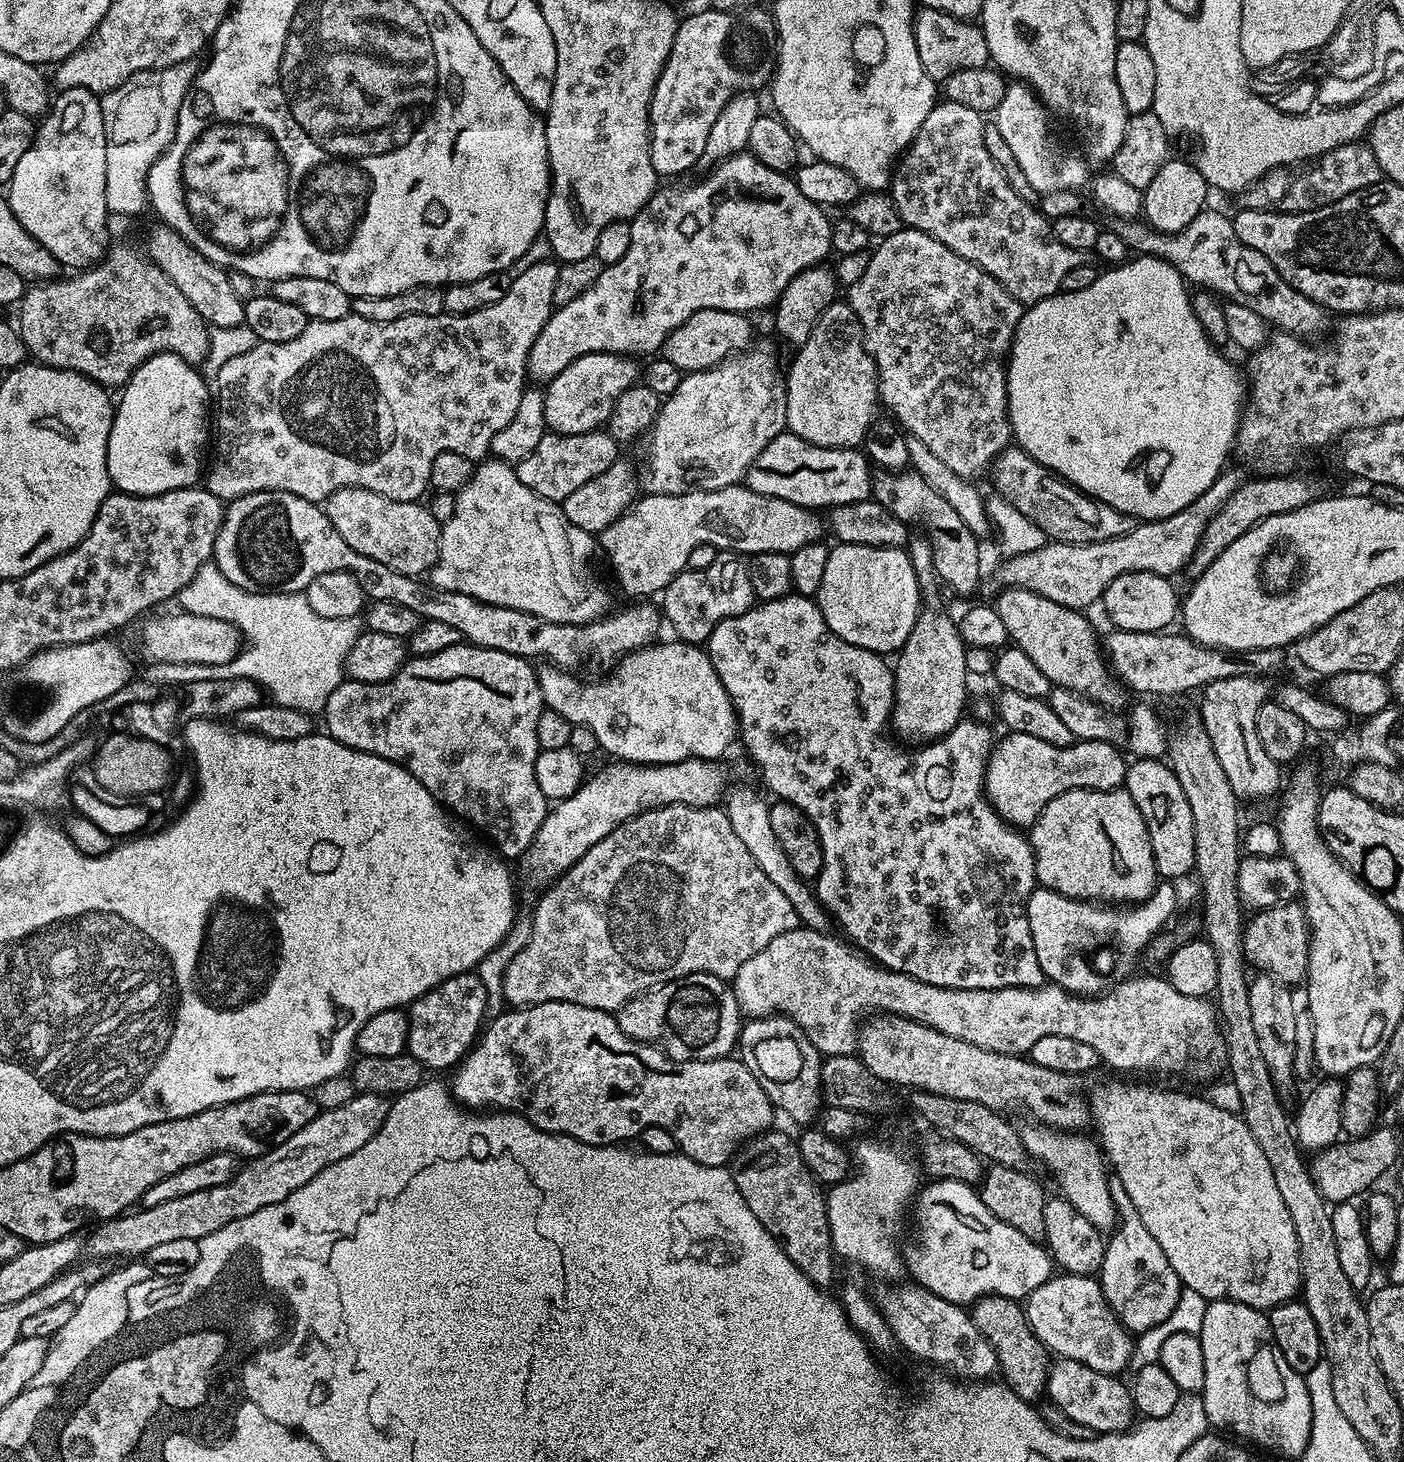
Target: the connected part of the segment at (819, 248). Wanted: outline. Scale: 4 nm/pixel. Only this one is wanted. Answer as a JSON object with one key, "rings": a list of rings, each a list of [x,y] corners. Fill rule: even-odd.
{"rings":[[[745,150],[738,152],[728,160],[724,160],[717,164],[715,168],[707,173],[705,180],[700,180],[697,184],[688,184],[685,188],[664,188],[657,187],[656,193],[652,195],[646,202],[646,206],[637,216],[632,217],[630,223],[630,250],[626,250],[625,256],[618,262],[607,265],[601,271],[600,276],[594,282],[594,286],[590,286],[582,294],[578,294],[578,298],[574,298],[574,302],[566,302],[566,306],[556,308],[551,318],[546,322],[546,326],[542,326],[542,334],[538,334],[538,338],[534,342],[534,346],[528,355],[527,375],[532,376],[541,382],[547,382],[555,378],[558,374],[562,374],[562,370],[566,370],[566,366],[570,366],[572,362],[586,355],[599,354],[600,352],[608,352],[611,356],[623,356],[625,358],[641,358],[647,357],[649,354],[656,354],[663,349],[664,339],[669,336],[675,328],[682,326],[686,322],[686,318],[690,318],[694,314],[698,314],[702,310],[726,310],[727,312],[739,312],[741,314],[753,314],[759,308],[771,309],[776,301],[780,299],[780,295],[786,290],[786,286],[796,277],[804,268],[815,268],[832,252],[832,225],[831,219],[827,220],[825,209],[820,205],[810,202],[809,200],[800,200],[800,236],[796,236],[796,232],[792,232],[792,228],[796,228],[796,224],[788,224],[788,240],[780,240],[780,236],[772,236],[772,204],[792,204],[792,196],[796,196],[796,192],[792,192],[792,185],[795,179],[789,178],[783,172],[775,172],[762,166],[758,162],[756,156]]]}

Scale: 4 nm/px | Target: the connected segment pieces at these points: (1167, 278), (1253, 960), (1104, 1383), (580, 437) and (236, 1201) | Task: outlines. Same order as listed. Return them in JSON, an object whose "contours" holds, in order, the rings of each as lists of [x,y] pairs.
{"contours":[[[[1137,255],[1135,258],[1129,259],[1123,264],[1117,264],[1109,267],[1108,272],[1101,271],[1096,277],[1094,286],[1086,286],[1086,290],[1078,290],[1077,292],[1059,291],[1054,296],[1048,297],[1046,300],[1039,300],[1037,304],[1031,305],[1025,311],[1024,316],[1018,322],[1016,333],[1012,339],[1012,350],[1006,357],[1006,371],[1008,374],[1008,420],[1012,424],[1012,435],[1015,443],[1030,458],[1034,458],[1043,468],[1049,468],[1055,476],[1062,480],[1068,481],[1074,487],[1085,492],[1087,496],[1093,500],[1101,500],[1106,506],[1114,506],[1114,510],[1118,510],[1124,516],[1133,516],[1138,522],[1153,522],[1156,520],[1166,520],[1186,510],[1195,500],[1202,494],[1206,494],[1206,490],[1210,490],[1210,486],[1216,479],[1220,477],[1221,472],[1225,471],[1228,455],[1234,452],[1234,445],[1237,443],[1238,429],[1242,423],[1242,405],[1246,400],[1246,380],[1240,377],[1240,372],[1208,341],[1208,332],[1204,329],[1202,321],[1196,317],[1196,312],[1192,309],[1192,296],[1188,293],[1189,285],[1186,283],[1183,274],[1181,274],[1175,266],[1166,260],[1160,260],[1156,256]]],[[[1285,902],[1273,908],[1262,908],[1255,913],[1252,921],[1243,925],[1244,959],[1253,968],[1256,967],[1282,985],[1303,985],[1308,975],[1308,919],[1304,916],[1304,909],[1299,903]]],[[[1057,1359],[1048,1369],[1046,1377],[1046,1396],[1052,1399],[1052,1404],[1072,1424],[1080,1428],[1089,1428],[1089,1433],[1096,1434],[1101,1431],[1100,1415],[1104,1412],[1104,1404],[1108,1407],[1109,1433],[1126,1432],[1133,1427],[1134,1409],[1129,1389],[1119,1384],[1116,1376],[1107,1376],[1094,1372],[1073,1360]]],[[[597,430],[578,434],[577,436],[557,436],[546,434],[542,442],[520,464],[515,465],[516,483],[529,488],[533,495],[544,502],[556,500],[563,502],[578,490],[578,486],[586,486],[598,474],[602,474],[618,458],[617,441],[607,431]]],[[[361,1092],[346,1102],[346,1106],[338,1106],[338,1110],[321,1111],[302,1130],[298,1130],[298,1134],[271,1148],[265,1156],[257,1156],[245,1163],[248,1165],[245,1168],[243,1165],[227,1184],[214,1186],[210,1190],[198,1190],[198,1194],[188,1194],[176,1198],[174,1202],[144,1208],[140,1212],[133,1211],[103,1223],[102,1230],[87,1241],[87,1251],[96,1256],[144,1258],[150,1250],[154,1250],[154,1246],[162,1246],[162,1242],[199,1241],[212,1238],[215,1232],[223,1233],[225,1229],[247,1220],[250,1214],[290,1198],[294,1190],[306,1186],[306,1182],[322,1174],[326,1166],[334,1166],[334,1162],[342,1162],[342,1158],[350,1158],[354,1150],[362,1150],[362,1146],[378,1134],[382,1122],[386,1122],[388,1105],[389,1101],[383,1096]]]]}

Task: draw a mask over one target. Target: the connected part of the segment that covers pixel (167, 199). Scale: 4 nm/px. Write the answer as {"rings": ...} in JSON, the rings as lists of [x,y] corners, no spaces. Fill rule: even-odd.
{"rings":[[[181,112],[178,114],[178,118],[176,119],[176,129],[172,135],[172,141],[169,142],[168,148],[165,149],[161,156],[153,163],[153,166],[156,168],[156,196],[147,196],[147,203],[150,205],[153,213],[164,212],[163,223],[183,238],[183,240],[185,240],[193,250],[200,253],[205,260],[224,260],[224,270],[240,272],[241,277],[247,278],[248,275],[252,273],[252,270],[256,270],[256,268],[264,268],[264,262],[262,262],[262,264],[256,262],[256,258],[260,256],[260,254],[256,254],[258,250],[254,250],[252,254],[246,254],[246,256],[240,256],[240,258],[238,258],[238,256],[232,256],[232,254],[220,250],[220,248],[214,246],[214,244],[206,244],[204,238],[202,238],[194,228],[190,228],[190,220],[188,220],[186,210],[184,210],[184,204],[182,204],[180,182],[178,182],[180,160],[182,160],[182,154],[184,154],[188,142],[190,142],[192,136],[196,134],[196,130],[200,130],[200,126],[202,126],[202,124],[196,120],[196,116],[184,116]]]}

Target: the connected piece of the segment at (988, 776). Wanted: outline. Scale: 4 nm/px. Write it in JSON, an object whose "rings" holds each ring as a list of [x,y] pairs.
{"rings":[[[1013,732],[1005,735],[1005,740],[995,745],[988,757],[988,768],[984,771],[984,795],[991,811],[1005,825],[1017,830],[1031,829],[1032,824],[1040,817],[1042,810],[1058,794],[1066,794],[1070,790],[1094,790],[1095,792],[1113,792],[1124,783],[1124,775],[1128,773],[1128,764],[1124,760],[1125,753],[1119,752],[1115,743],[1107,740],[1081,740],[1073,742],[1069,748],[1050,746],[1050,742],[1042,742],[1042,738],[1030,738],[1030,734]]]}

